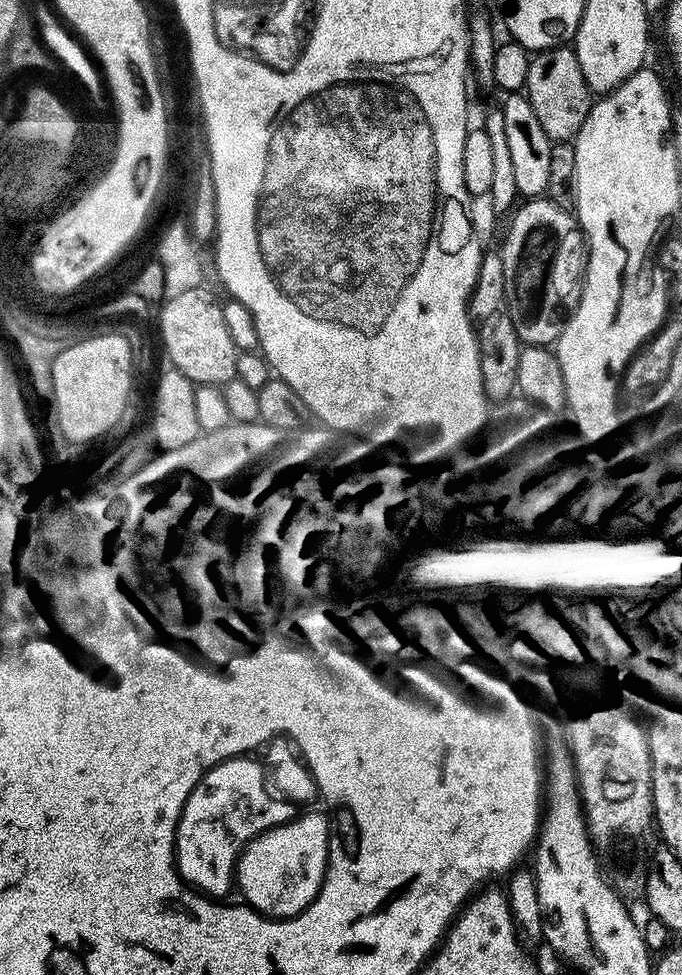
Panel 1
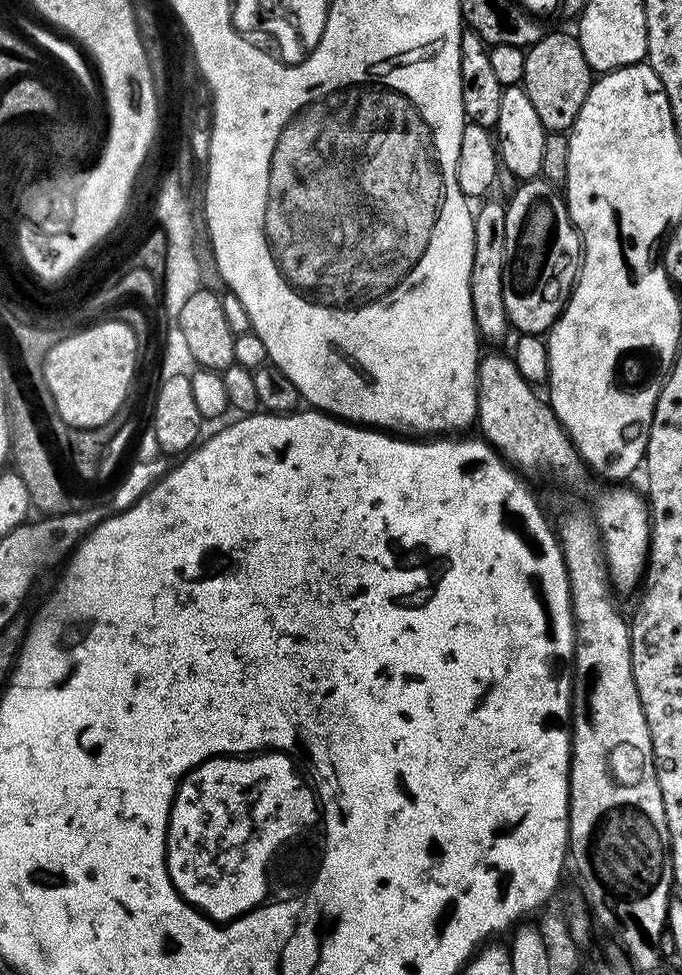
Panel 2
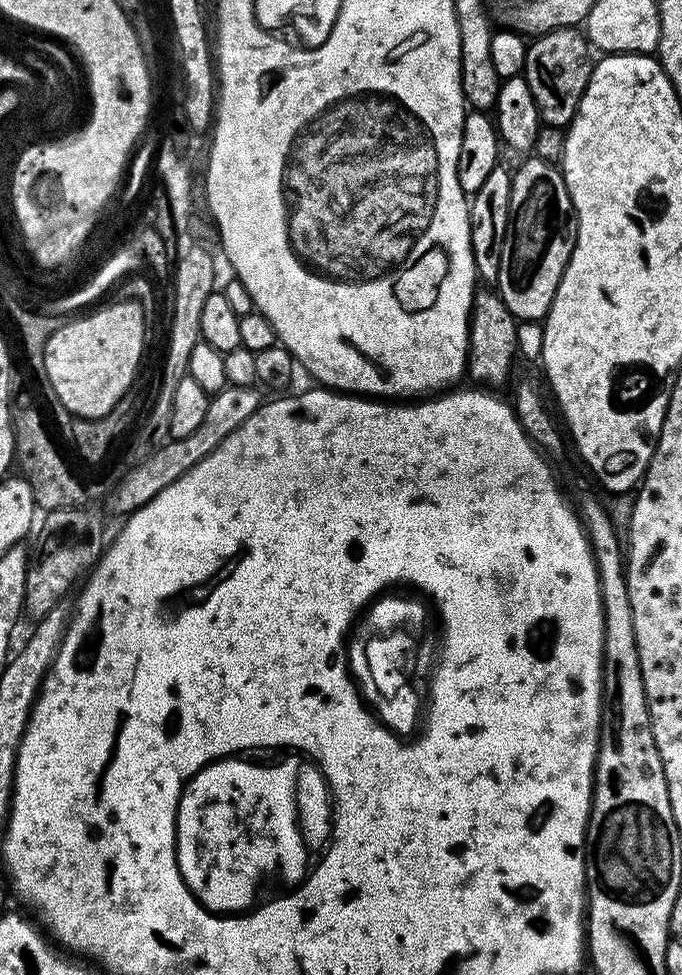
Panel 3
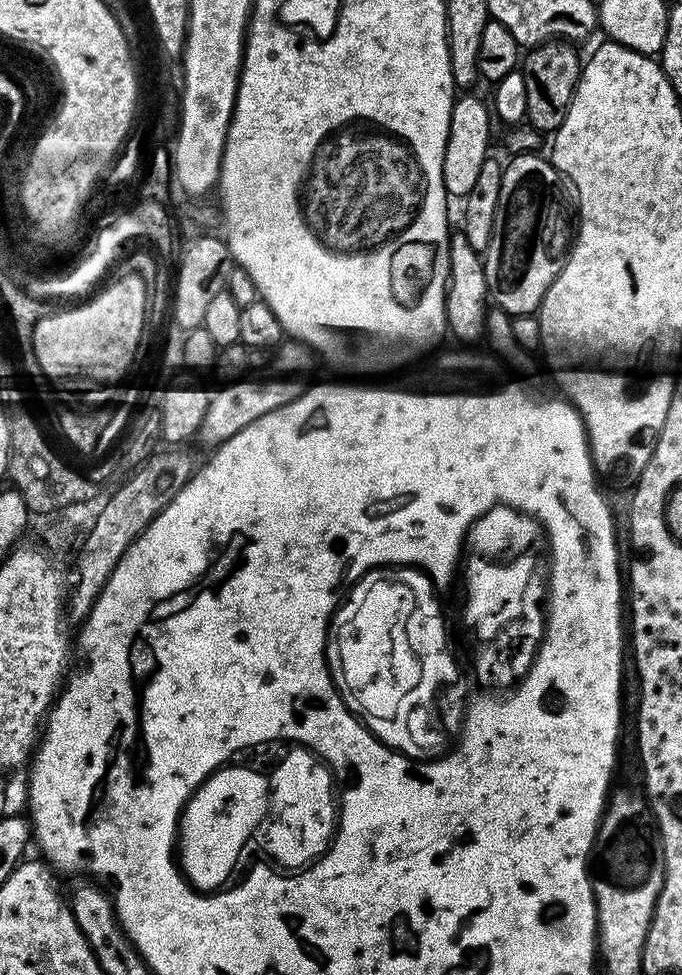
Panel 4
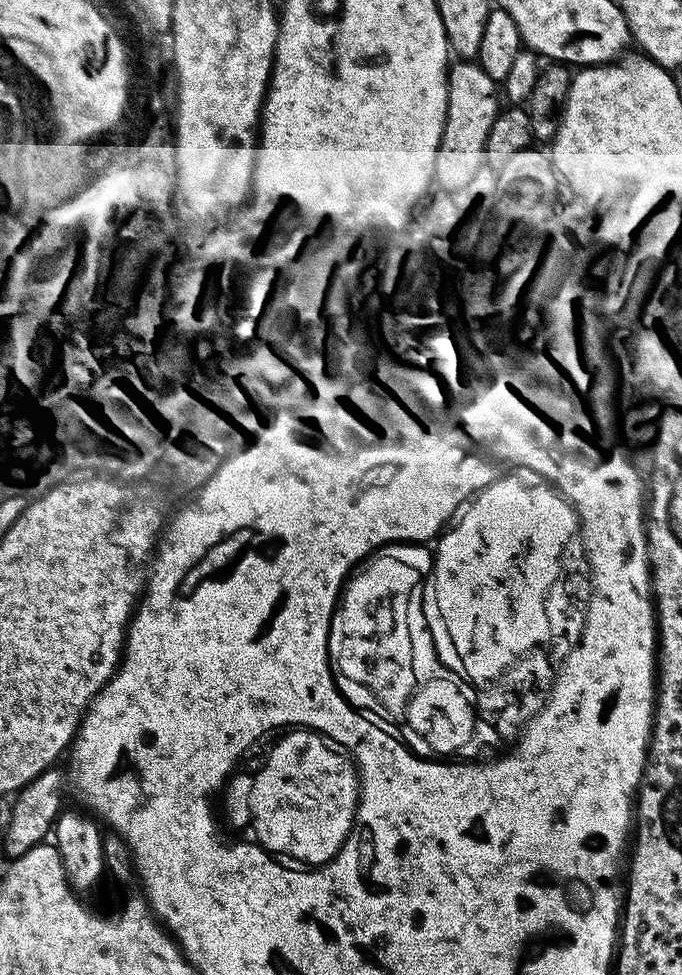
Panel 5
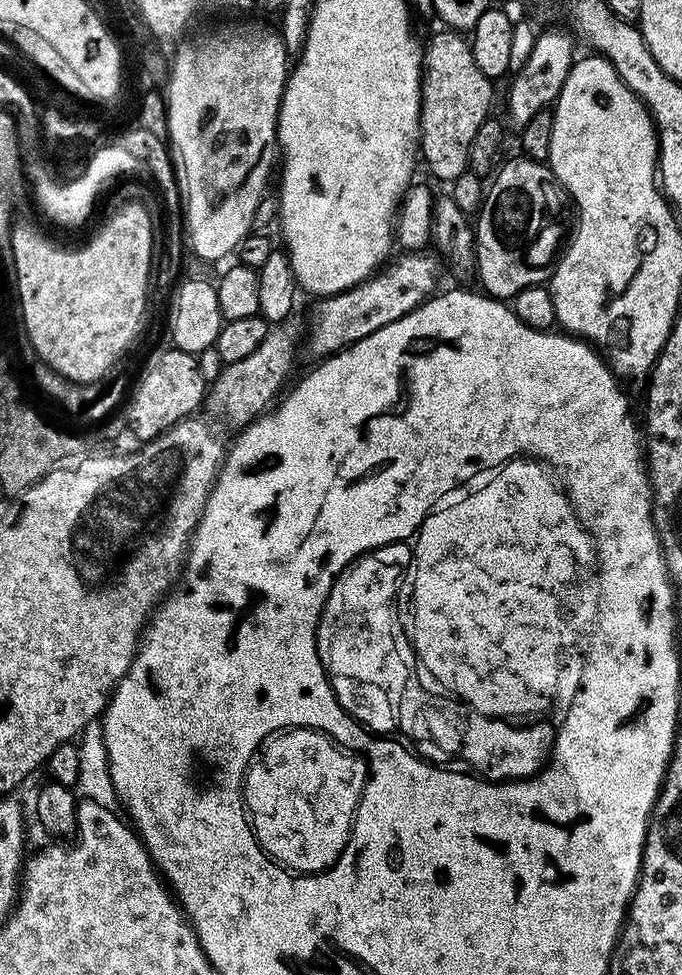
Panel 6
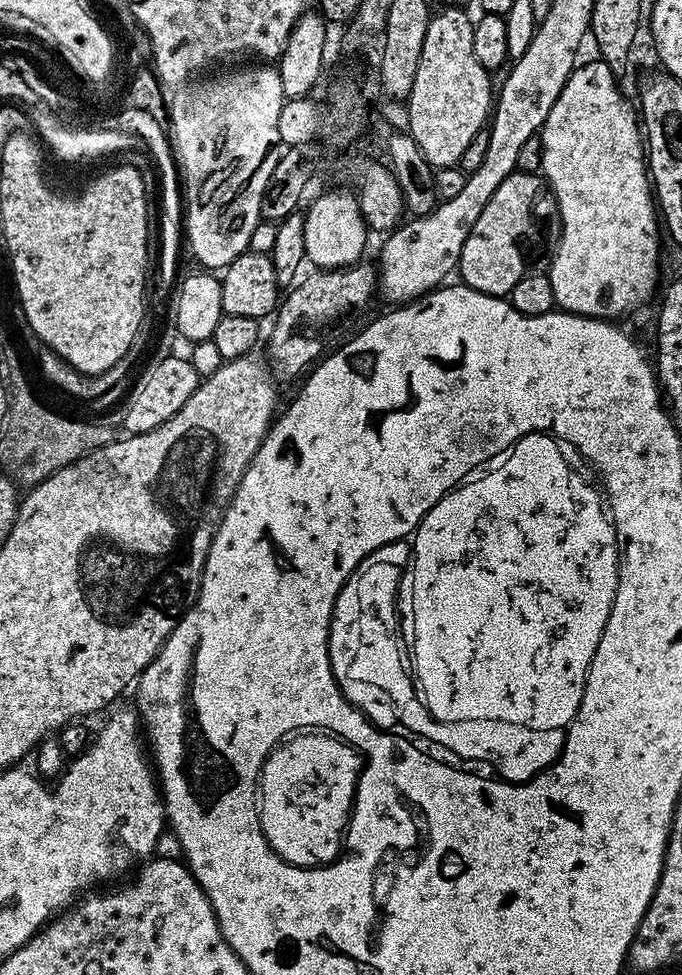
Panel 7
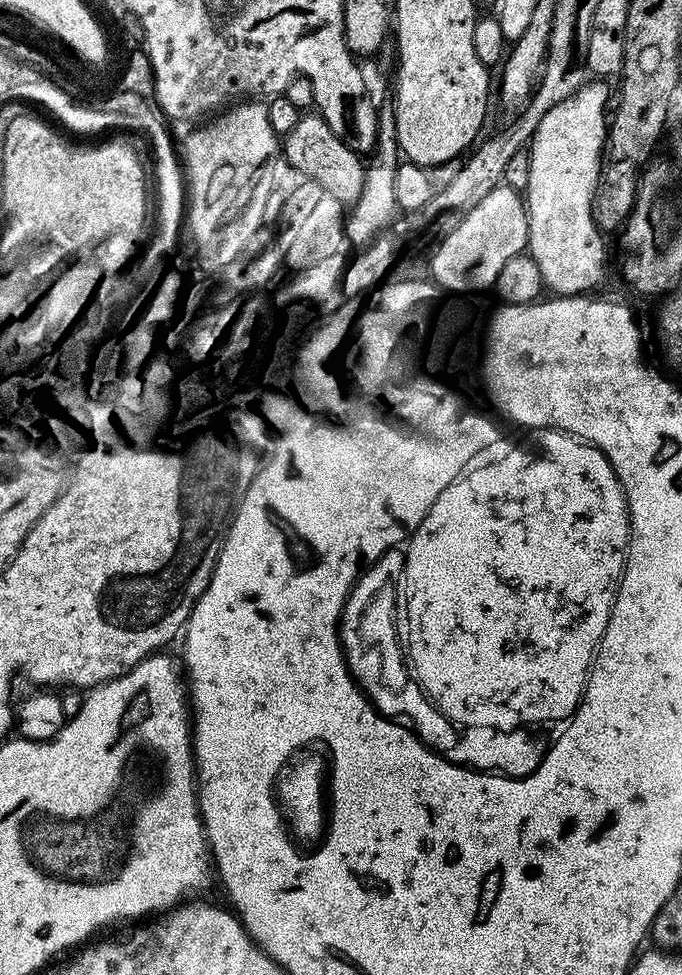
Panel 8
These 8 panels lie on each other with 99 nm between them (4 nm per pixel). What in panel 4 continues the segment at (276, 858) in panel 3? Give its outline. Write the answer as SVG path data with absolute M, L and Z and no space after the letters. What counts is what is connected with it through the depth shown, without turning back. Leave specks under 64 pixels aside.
M217 768L203 784L197 788L184 805L180 814L178 829L178 864L187 881L193 888L211 894L223 889L229 883L228 875L236 868L236 859L244 852L248 839L257 835L258 829L265 823L270 799L270 780L267 775L255 772L252 768Z

